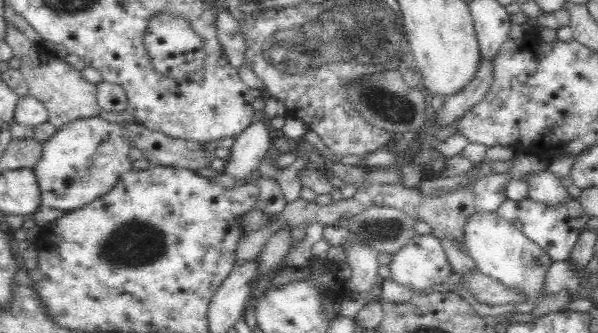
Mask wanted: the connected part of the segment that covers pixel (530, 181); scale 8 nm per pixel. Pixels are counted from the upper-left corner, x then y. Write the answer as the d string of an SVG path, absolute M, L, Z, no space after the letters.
M548 168L529 172L523 179L527 185L526 196L535 202L545 201L550 205L560 203L570 197L560 178L557 178Z

